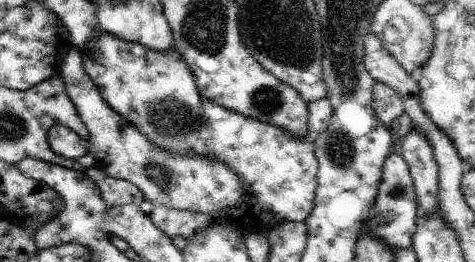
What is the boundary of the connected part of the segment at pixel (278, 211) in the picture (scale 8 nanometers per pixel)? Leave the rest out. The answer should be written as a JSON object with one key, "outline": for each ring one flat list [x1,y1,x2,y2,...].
{"outline":[[104,32,78,49,84,70,101,97,130,126,140,130,148,142,170,154,218,158,240,178,243,204,236,206,232,213,230,208,212,214,155,208,149,214,150,220,156,228,160,228,160,232,170,238,182,236,190,240,196,232,206,230,208,226,230,224,244,240,246,230,266,235,270,220,276,220,277,225,304,223,312,214,318,186,318,161,311,141,313,137,292,138,292,134,278,126,246,118,208,98,202,98,196,78,175,47,148,50,144,44,126,42]]}

